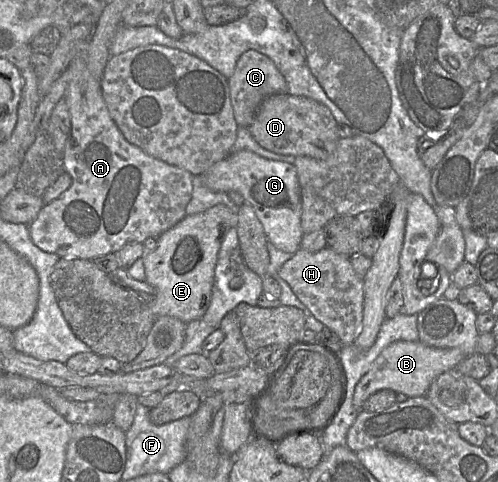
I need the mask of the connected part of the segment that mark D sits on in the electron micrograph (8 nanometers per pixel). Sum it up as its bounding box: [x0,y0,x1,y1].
[248,93,338,160]

